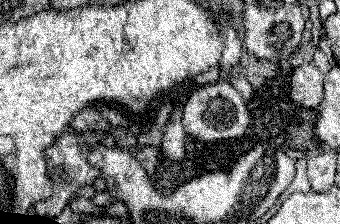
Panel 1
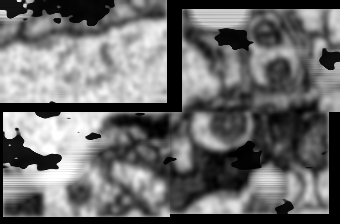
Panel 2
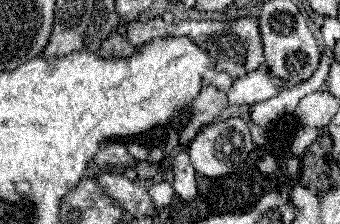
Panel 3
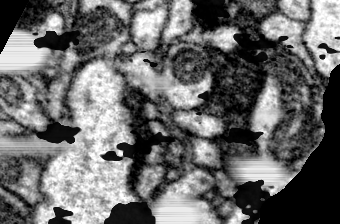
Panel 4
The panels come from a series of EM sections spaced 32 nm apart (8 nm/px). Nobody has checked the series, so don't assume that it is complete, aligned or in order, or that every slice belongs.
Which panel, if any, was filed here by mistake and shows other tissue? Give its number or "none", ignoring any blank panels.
none

